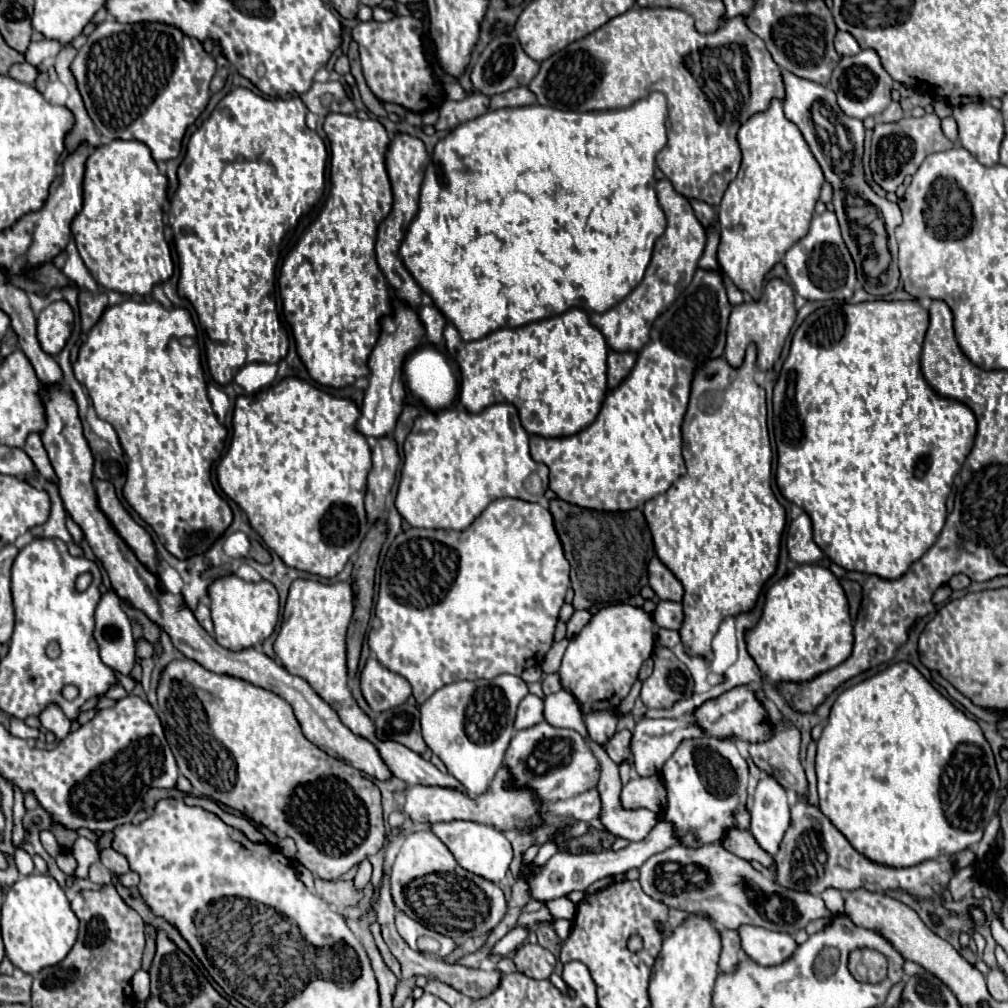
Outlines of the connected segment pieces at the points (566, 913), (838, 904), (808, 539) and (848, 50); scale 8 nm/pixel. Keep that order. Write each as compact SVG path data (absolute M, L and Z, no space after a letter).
M556 898L554 902L548 902L548 908L552 912L554 918L566 918L566 920L572 920L574 914L576 914L576 904L570 900L570 898Z
M826 888L822 892L822 900L826 902L826 908L832 912L832 914L842 914L844 912L844 894L836 888Z
M804 512L790 522L786 548L790 560L794 562L818 562L822 558L822 550L812 540L812 522Z
M838 32L836 38L834 38L834 46L836 46L836 50L838 50L840 56L854 56L854 54L860 52L858 42L848 32Z

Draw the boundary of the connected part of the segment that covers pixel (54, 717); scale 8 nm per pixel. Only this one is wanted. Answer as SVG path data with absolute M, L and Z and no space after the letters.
M50 704L42 714L40 714L40 722L42 726L52 732L56 738L66 738L66 734L70 732L70 720L62 714L62 710L58 710L58 706Z

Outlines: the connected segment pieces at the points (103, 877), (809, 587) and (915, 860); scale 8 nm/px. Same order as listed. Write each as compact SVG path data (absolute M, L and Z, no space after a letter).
M96 862L96 864L90 866L88 878L90 878L92 882L96 882L96 884L110 884L110 872L108 872L100 862Z
M820 564L796 566L766 590L762 616L744 638L748 654L774 684L804 684L836 668L850 656L854 642L848 600L838 576Z
M898 662L888 666L884 672L878 672L876 676L846 688L834 702L828 724L822 730L822 736L817 741L816 752L816 776L817 791L820 796L820 810L824 816L830 818L830 822L846 836L846 840L868 860L892 868L908 868L916 866L924 860L932 860L938 856L950 856L956 852L962 852L974 844L978 844L984 836L984 828L994 816L996 810L996 792L1000 790L1000 778L994 762L994 754L990 744L986 742L980 726L964 716L958 708L954 708L938 690L932 688L932 684L908 662Z

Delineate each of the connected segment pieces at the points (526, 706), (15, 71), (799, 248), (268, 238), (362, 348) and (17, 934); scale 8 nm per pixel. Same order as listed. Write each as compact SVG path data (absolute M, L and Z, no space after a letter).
M528 694L520 706L518 706L518 714L516 714L516 730L522 728L532 728L536 724L540 724L544 720L542 714L542 700L534 694Z
M22 62L22 64L14 64L10 70L8 70L8 76L18 80L18 82L24 82L24 84L34 84L36 76L38 76L38 70L28 64L28 62Z
M834 212L816 214L810 222L810 232L798 240L784 256L784 266L790 274L794 290L806 300L850 300L856 286L854 260L842 240Z
M234 88L190 136L186 156L178 168L180 186L174 192L174 204L170 208L174 214L168 220L180 260L178 294L190 300L198 312L200 326L210 338L206 348L208 370L220 386L230 384L244 364L276 364L288 352L288 334L272 298L280 242L320 200L328 158L322 138L304 122L306 112L298 96L268 100L248 88Z
M328 114L324 132L330 140L330 196L318 218L304 230L294 250L286 256L280 268L278 288L284 318L292 326L298 356L310 378L322 386L344 388L368 376L366 362L380 334L380 318L392 312L388 282L378 268L374 252L378 224L392 206L392 190L384 166L384 150L390 138L378 120L360 120L355 114Z
M30 874L6 890L2 904L2 938L10 962L26 974L36 974L46 966L58 964L78 936L78 918L70 908L66 892L50 874Z

